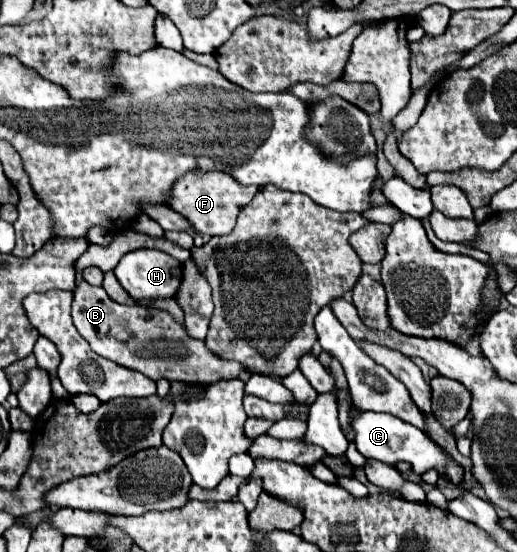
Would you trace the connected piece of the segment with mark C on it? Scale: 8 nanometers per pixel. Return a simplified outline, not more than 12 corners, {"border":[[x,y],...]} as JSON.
{"border":[[353,415],[363,457],[419,475],[437,467],[453,483],[463,469],[417,427],[393,415]]}

